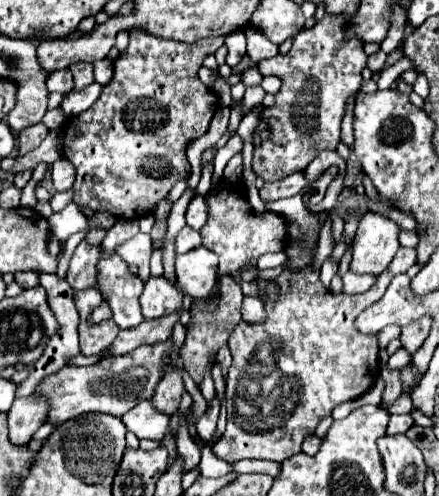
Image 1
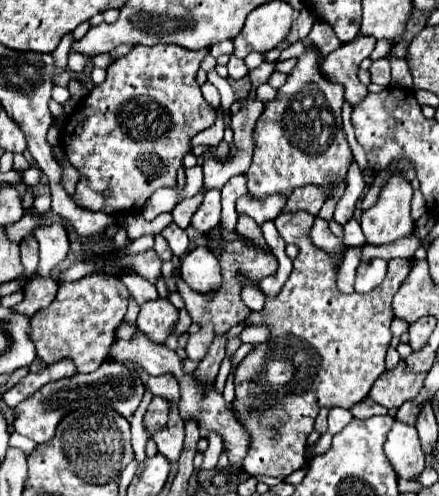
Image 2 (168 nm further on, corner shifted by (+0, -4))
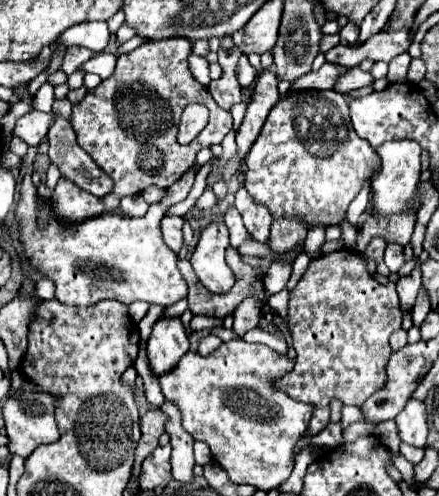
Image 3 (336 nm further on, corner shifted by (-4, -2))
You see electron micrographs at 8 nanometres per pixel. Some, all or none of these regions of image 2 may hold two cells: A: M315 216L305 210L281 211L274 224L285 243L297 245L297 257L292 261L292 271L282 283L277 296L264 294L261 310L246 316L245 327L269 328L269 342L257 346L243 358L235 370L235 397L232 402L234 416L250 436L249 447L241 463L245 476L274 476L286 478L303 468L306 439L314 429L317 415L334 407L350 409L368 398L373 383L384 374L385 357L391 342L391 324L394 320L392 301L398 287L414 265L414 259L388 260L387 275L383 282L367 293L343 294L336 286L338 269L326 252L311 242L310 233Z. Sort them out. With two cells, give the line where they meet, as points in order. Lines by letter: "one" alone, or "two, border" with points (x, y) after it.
A: one

